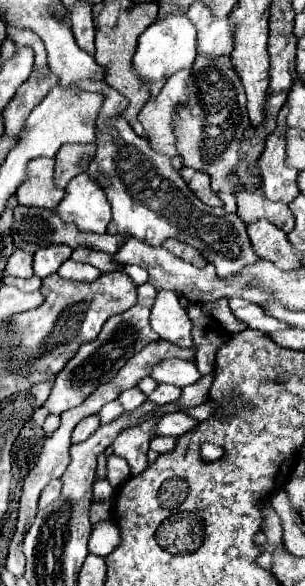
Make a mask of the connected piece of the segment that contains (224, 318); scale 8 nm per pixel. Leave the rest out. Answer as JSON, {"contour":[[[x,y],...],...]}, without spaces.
{"contour":[[[222,298],[222,300],[218,300],[216,302],[218,306],[216,306],[216,310],[214,310],[214,318],[228,330],[228,332],[242,332],[242,330],[246,330],[246,326],[244,324],[240,324],[236,318],[234,318],[234,314],[230,312],[230,308],[228,308],[228,300],[226,298]]]}

